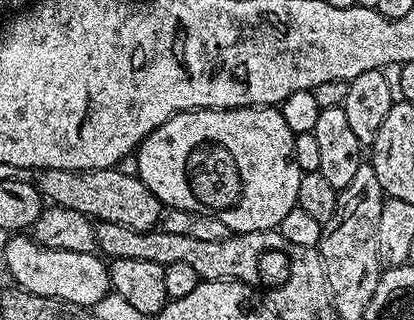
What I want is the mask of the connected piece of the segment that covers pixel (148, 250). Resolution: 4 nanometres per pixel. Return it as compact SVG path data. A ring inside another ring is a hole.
M95 223L95 246L108 260L133 257L137 261L157 261L157 265L161 265L162 267L177 265L177 261L185 261L185 265L193 265L193 270L197 272L200 280L234 279L236 283L245 283L252 289L257 286L257 275L261 275L261 271L257 271L257 265L261 261L261 253L265 251L265 245L269 245L269 243L265 243L265 239L267 241L271 241L271 239L277 241L275 243L275 247L277 247L279 245L277 229L270 231L240 231L238 233L228 234L227 238L221 241L196 241L193 237L184 237L182 233L169 233L162 229L134 231L125 225Z

